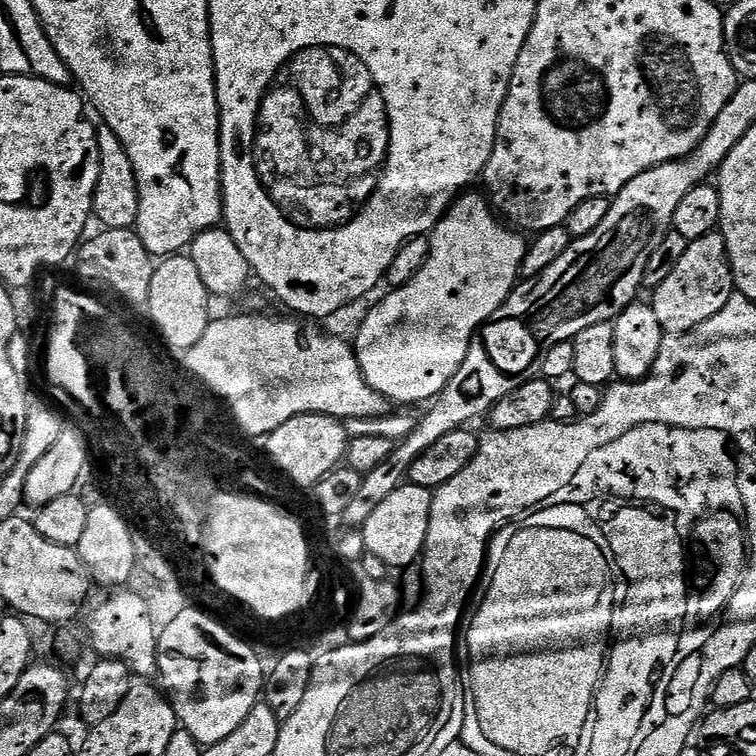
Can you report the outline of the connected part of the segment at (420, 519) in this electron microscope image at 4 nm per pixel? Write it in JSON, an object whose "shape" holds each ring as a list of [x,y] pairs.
{"shape":[[[405,482],[394,490],[394,494],[378,502],[374,514],[370,514],[362,526],[367,552],[376,555],[388,568],[408,568],[415,560],[417,563],[426,542],[432,494],[433,489]]]}

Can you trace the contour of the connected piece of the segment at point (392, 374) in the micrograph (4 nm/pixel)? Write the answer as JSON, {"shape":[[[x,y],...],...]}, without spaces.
{"shape":[[[473,190],[465,191],[463,194],[455,197],[454,203],[444,217],[436,223],[435,228],[430,233],[430,243],[428,245],[428,257],[422,266],[422,270],[418,270],[418,274],[414,274],[414,278],[410,278],[410,282],[406,282],[401,288],[394,288],[385,291],[385,296],[369,310],[364,316],[364,321],[360,324],[360,329],[356,332],[356,340],[354,339],[354,351],[356,358],[360,363],[362,374],[366,378],[366,382],[378,394],[382,394],[393,405],[396,404],[420,404],[431,401],[440,395],[450,382],[450,378],[458,370],[458,366],[462,366],[462,362],[468,353],[468,347],[472,341],[472,335],[480,331],[480,325],[486,323],[492,315],[498,311],[507,301],[513,288],[516,287],[521,279],[520,267],[524,261],[524,256],[528,253],[529,241],[525,239],[519,231],[513,230],[507,223],[502,222],[501,217],[495,211],[491,212],[489,201],[483,195],[480,196]]]}

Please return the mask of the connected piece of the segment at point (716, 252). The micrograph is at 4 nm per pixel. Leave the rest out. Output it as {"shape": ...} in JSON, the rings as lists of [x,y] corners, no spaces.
{"shape":[[[719,231],[708,232],[702,238],[689,243],[686,254],[678,258],[678,266],[670,270],[670,274],[651,293],[650,303],[654,310],[654,318],[658,318],[658,326],[669,336],[682,335],[683,332],[694,330],[707,319],[714,317],[730,301],[734,293],[734,277],[732,266],[728,263],[728,251],[724,238]]]}

